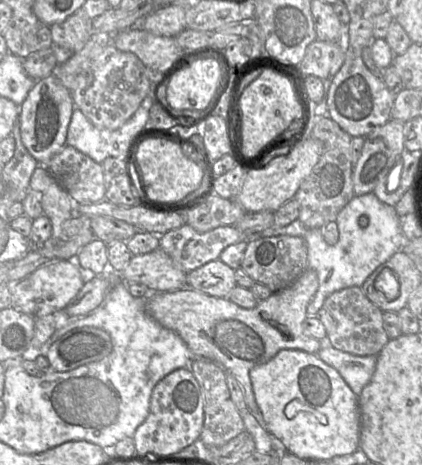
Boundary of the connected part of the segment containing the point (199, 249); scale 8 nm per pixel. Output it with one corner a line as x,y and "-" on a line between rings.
184,224
159,237
159,247
186,273
218,259
226,247
248,239
235,225
198,232

